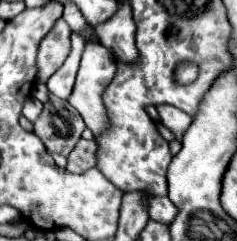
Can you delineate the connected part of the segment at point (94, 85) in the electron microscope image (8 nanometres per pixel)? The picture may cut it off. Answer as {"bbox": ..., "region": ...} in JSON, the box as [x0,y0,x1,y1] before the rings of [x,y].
{"bbox":[68,43,116,136],"region":[[[100,43],[87,44],[81,56],[74,88],[68,102],[76,109],[76,112],[80,112],[84,124],[92,130],[94,136],[104,134],[108,128],[108,114],[106,114],[104,102],[102,102],[102,94],[114,76],[116,76],[116,62],[112,60],[112,54],[108,52],[108,49]]]}

